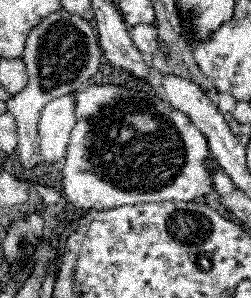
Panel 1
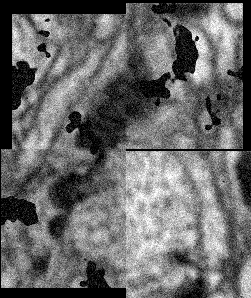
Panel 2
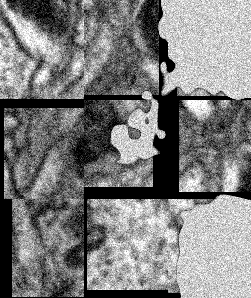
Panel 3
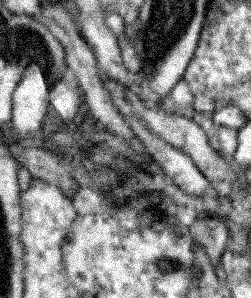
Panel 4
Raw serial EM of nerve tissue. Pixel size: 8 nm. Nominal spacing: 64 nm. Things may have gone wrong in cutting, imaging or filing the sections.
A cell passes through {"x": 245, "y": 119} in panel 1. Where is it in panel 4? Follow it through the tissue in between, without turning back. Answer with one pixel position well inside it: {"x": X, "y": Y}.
{"x": 229, "y": 115}

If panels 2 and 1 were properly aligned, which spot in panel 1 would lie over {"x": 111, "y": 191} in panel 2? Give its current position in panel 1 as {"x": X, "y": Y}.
{"x": 166, "y": 263}

